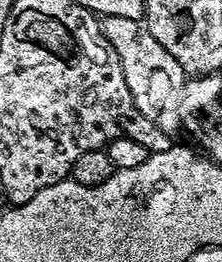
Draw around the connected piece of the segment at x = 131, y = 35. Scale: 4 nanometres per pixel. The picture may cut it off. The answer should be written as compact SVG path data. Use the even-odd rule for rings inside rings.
M108 16L101 20L102 33L120 59L121 70L124 71L124 81L136 109L154 125L171 137L184 127L184 117L176 106L182 89L187 83L183 67L155 38L147 31L142 21Z

